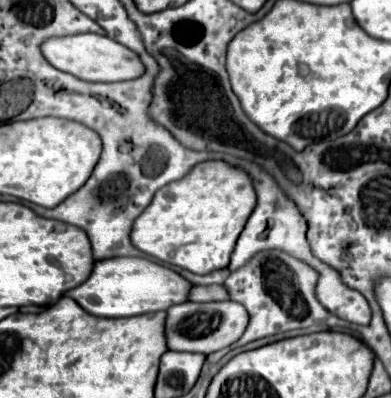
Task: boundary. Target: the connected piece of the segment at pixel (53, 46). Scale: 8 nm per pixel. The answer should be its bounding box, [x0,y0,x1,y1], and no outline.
[40,33,144,81]

